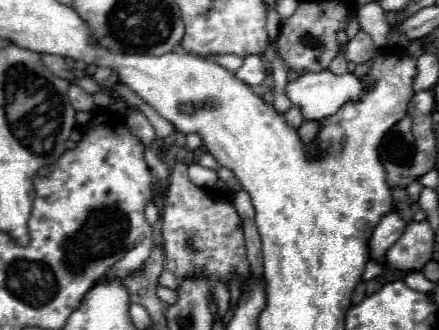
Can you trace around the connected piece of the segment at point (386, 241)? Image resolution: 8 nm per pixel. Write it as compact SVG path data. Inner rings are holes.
M390 210L388 214L384 214L376 226L376 230L372 232L370 238L370 256L374 260L384 262L384 250L388 250L388 246L392 246L392 242L396 242L404 230L406 230L408 222L400 216L398 210Z

